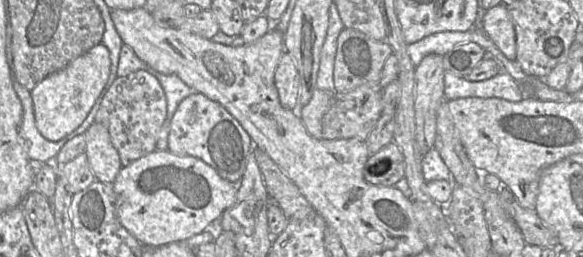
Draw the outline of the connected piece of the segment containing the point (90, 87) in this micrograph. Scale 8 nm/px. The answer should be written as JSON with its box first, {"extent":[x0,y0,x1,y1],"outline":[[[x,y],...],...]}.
{"extent":[30,44,110,142],"outline":[[[99,44],[38,83],[30,93],[36,127],[40,134],[47,140],[56,142],[75,131],[87,118],[101,95],[109,79],[110,69],[109,50]]]}

